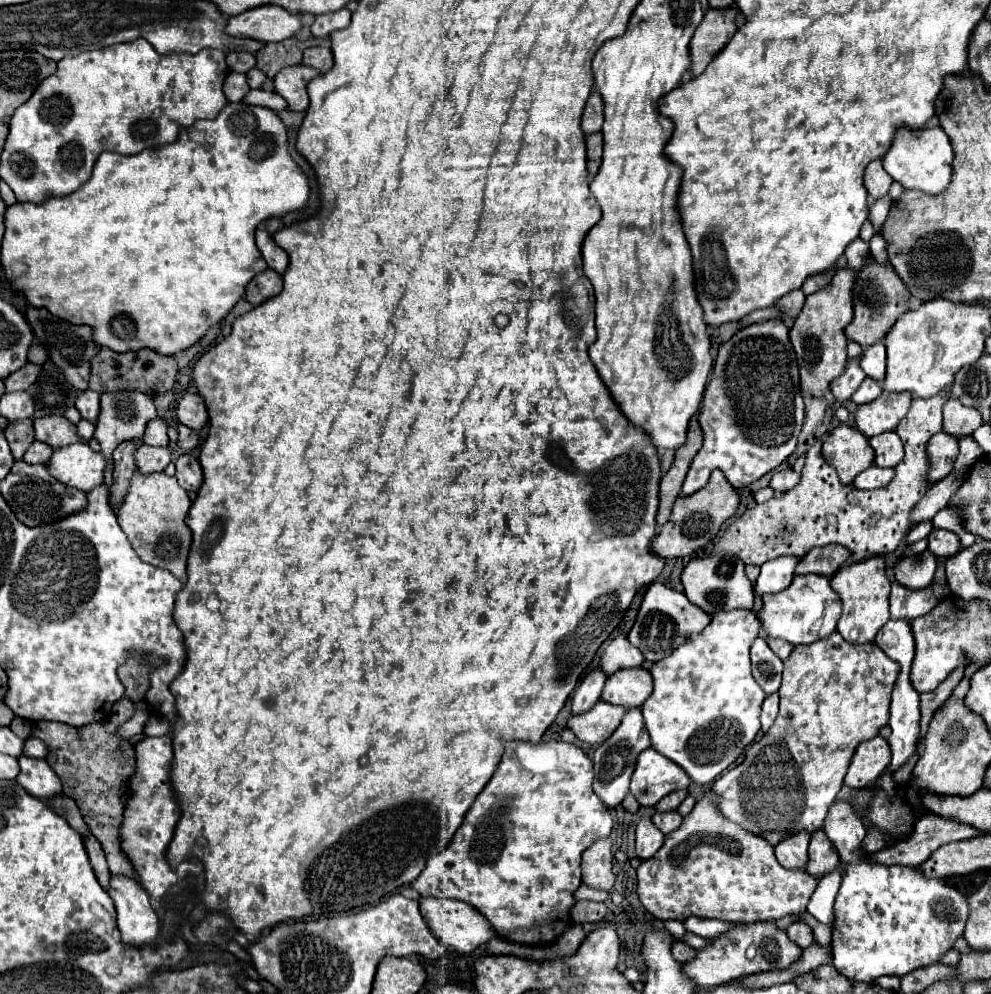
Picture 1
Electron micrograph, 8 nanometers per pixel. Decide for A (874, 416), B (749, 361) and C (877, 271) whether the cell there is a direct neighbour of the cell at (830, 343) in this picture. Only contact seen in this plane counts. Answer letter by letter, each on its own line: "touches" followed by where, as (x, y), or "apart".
A: apart
B: touches (791, 342)
C: touches (852, 307)

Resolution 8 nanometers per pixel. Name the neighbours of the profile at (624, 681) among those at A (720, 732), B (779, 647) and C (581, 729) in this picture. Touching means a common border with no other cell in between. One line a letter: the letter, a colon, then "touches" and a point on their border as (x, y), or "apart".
A: touches (652, 687)
B: apart
C: touches (612, 703)

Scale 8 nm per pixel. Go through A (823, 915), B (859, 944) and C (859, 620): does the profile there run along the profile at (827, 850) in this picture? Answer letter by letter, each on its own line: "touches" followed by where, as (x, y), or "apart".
A: touches (828, 873)
B: touches (832, 844)
C: apart

